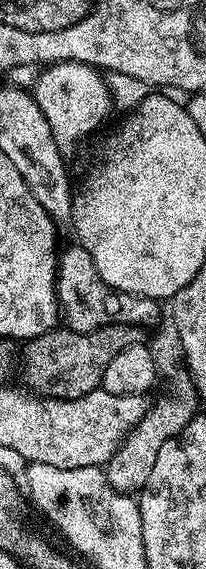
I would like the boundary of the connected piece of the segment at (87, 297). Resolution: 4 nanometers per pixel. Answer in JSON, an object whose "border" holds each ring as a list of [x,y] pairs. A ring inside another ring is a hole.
{"border":[[[73,243],[69,250],[62,252],[57,267],[57,304],[64,324],[71,331],[90,333],[108,325],[140,325],[150,327],[163,317],[163,309],[150,297],[120,293],[113,289],[97,274],[93,260],[80,243]]]}

